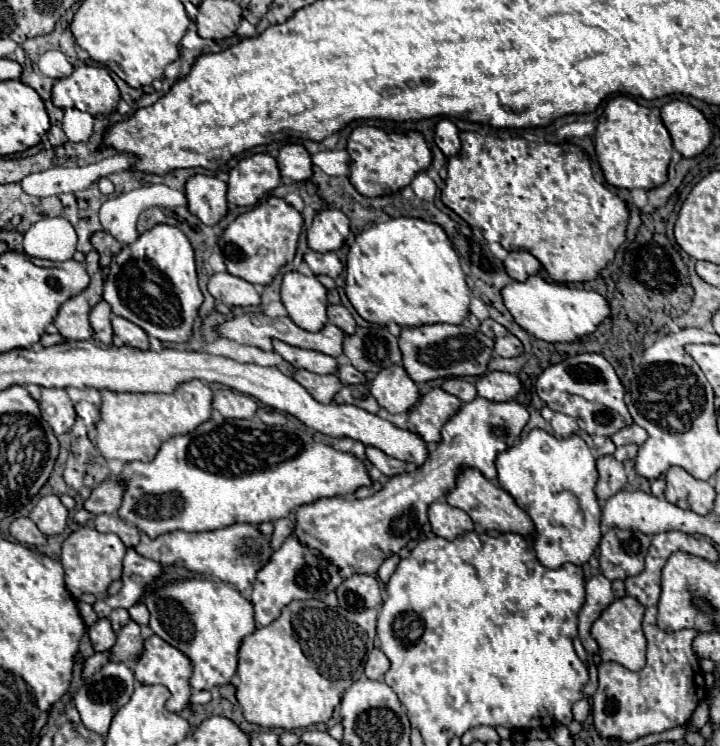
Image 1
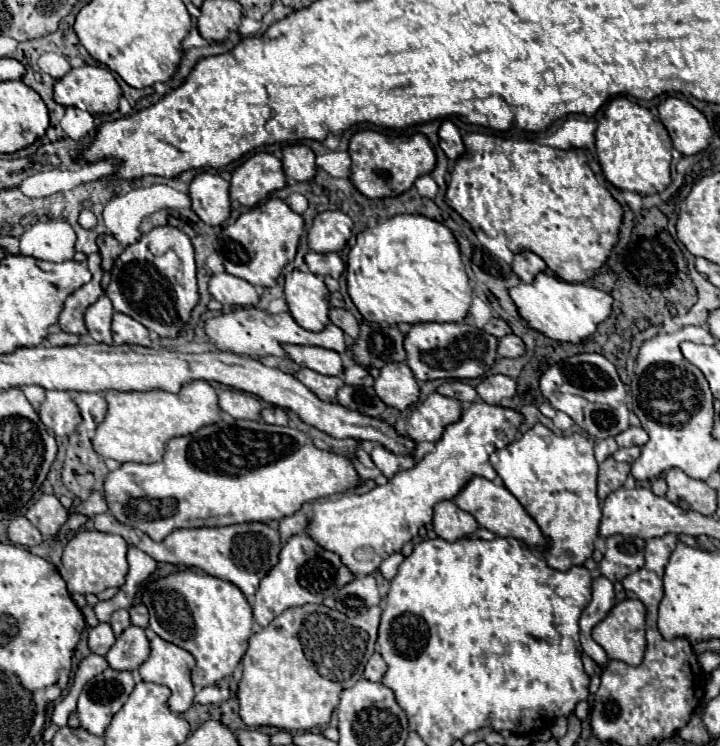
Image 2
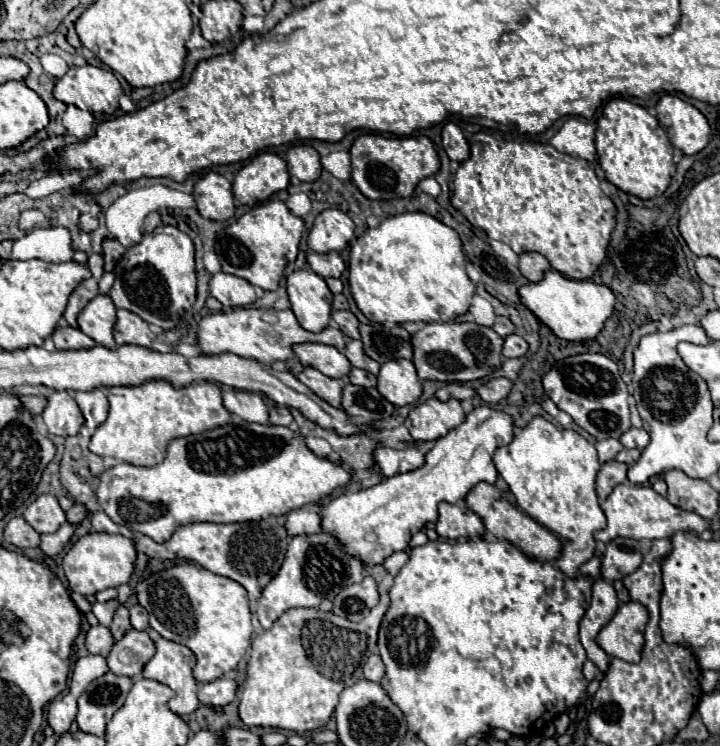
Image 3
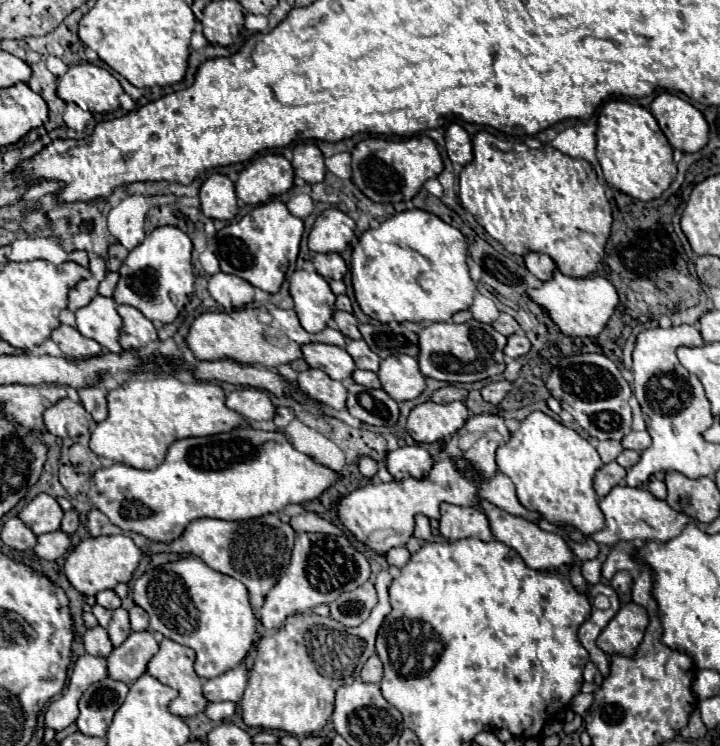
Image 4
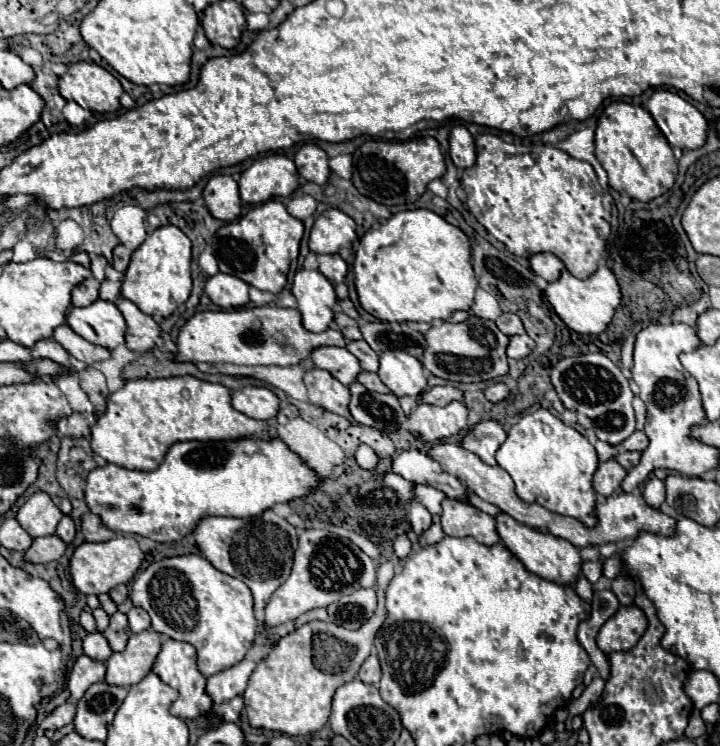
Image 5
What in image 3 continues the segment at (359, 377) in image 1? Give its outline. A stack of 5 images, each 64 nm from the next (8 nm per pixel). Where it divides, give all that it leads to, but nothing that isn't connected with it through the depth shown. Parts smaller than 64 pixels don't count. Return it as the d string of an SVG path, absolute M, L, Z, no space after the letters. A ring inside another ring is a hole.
M352 368L350 374L348 374L348 380L350 380L350 384L364 386L364 388L376 384L376 376L370 374L370 372L366 372L366 370L360 370L360 368Z

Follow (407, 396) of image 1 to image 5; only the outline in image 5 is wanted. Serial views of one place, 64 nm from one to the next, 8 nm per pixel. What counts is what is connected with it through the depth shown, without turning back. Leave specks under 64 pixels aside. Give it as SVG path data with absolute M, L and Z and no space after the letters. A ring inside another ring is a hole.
M388 350L380 354L378 376L396 398L416 398L426 388L426 372L420 360L402 350Z

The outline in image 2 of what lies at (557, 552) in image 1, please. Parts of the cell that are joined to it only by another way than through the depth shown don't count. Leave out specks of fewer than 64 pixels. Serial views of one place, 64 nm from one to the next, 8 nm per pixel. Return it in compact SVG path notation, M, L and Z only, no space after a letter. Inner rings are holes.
M536 424L520 440L508 444L502 450L496 450L490 456L490 462L504 486L516 496L516 500L524 506L524 510L534 518L540 526L544 538L548 538L548 546L542 550L542 556L550 568L568 570L570 566L584 564L594 552L594 540L598 538L600 524L600 502L596 496L596 476L598 464L594 458L594 444L588 442L580 434L556 434L542 424Z

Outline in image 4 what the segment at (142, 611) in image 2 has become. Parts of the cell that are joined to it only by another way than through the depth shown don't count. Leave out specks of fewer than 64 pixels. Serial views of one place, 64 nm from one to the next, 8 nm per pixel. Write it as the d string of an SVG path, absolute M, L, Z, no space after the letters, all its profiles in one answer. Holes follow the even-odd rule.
M132 606L130 608L130 624L132 624L132 630L150 630L146 610L140 606Z

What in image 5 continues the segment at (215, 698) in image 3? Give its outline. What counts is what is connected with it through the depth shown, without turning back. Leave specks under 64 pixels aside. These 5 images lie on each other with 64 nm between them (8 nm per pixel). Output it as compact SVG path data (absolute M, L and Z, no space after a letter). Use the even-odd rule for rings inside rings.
M251 648L242 662L238 662L236 666L232 666L228 670L222 670L222 672L210 676L206 680L206 692L208 692L208 696L216 704L228 702L228 700L240 696L246 690L246 684L248 684L248 678L252 674L252 670L256 668L267 652L267 649Z

